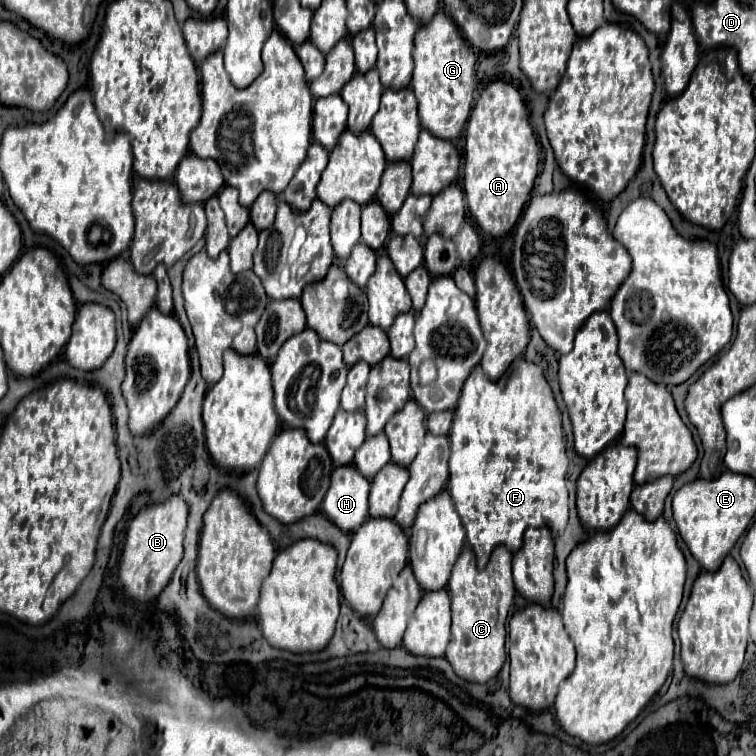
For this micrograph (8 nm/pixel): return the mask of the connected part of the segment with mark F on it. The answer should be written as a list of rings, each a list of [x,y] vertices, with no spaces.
[[[515,359],[499,383],[493,383],[481,371],[481,365],[477,365],[463,385],[459,403],[455,407],[449,439],[449,495],[465,527],[467,543],[475,553],[477,567],[485,567],[491,551],[499,545],[507,545],[511,553],[517,551],[529,525],[549,527],[553,537],[563,533],[569,519],[565,485],[569,463],[565,455],[561,409],[553,397],[549,383],[543,377],[543,371],[537,365],[525,359]]]

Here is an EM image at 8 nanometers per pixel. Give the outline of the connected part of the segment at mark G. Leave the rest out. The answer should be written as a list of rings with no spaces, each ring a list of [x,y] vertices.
[[[443,11],[437,13],[427,25],[421,25],[415,35],[415,71],[411,79],[411,89],[419,103],[421,127],[433,131],[441,139],[455,139],[463,131],[473,103],[475,93],[475,65],[477,55],[469,43],[461,37],[453,19]]]

